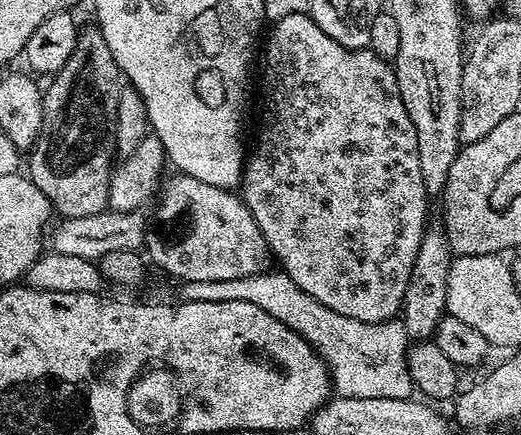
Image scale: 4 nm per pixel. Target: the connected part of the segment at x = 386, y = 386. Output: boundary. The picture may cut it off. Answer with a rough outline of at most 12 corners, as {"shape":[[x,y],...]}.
{"shape":[[283,270],[179,285],[290,326],[337,397],[409,399],[403,319],[358,322]]}

